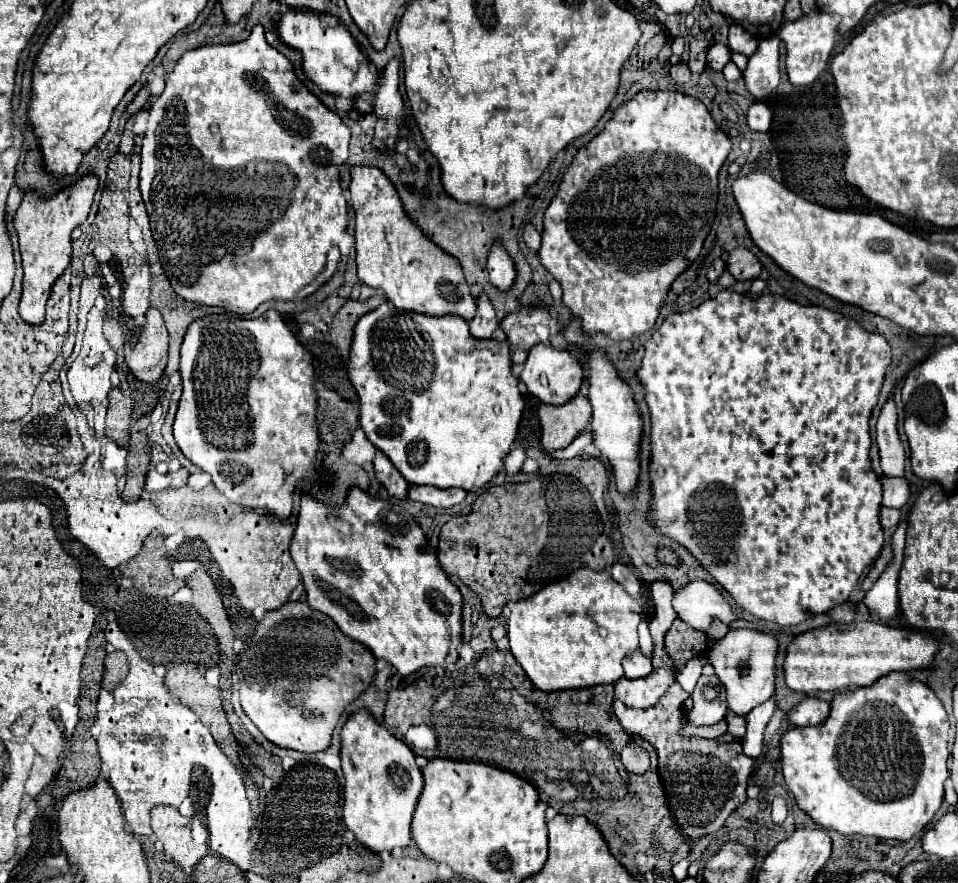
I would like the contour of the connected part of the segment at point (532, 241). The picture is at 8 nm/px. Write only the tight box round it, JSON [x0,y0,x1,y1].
[524,224,540,250]

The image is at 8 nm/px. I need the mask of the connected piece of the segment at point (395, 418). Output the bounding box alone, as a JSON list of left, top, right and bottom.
[348,302,524,492]

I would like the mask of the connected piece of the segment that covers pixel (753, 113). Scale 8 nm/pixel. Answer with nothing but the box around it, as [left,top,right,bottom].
[746,102,772,132]

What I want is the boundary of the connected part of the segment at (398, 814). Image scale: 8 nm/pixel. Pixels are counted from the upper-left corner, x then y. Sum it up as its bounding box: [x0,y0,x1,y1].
[340,710,422,852]

